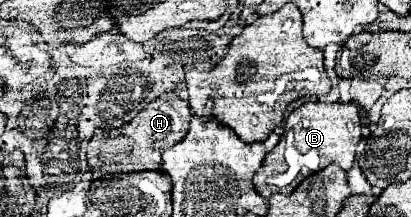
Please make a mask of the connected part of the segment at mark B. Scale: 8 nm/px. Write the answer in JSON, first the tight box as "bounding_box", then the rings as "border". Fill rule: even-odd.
{"bounding_box":[253,102,361,198],"border":[[[305,102],[303,106],[295,108],[285,120],[285,134],[281,136],[279,144],[265,156],[259,172],[253,178],[253,184],[263,198],[269,198],[273,192],[281,192],[281,194],[293,192],[295,186],[305,176],[318,172],[333,162],[339,164],[343,170],[349,170],[353,166],[359,140],[361,140],[361,120],[357,106],[353,102],[333,102],[333,104]],[[287,162],[300,162],[301,171],[297,174],[297,178],[287,186],[269,184],[269,178],[283,174],[287,170]]]}

